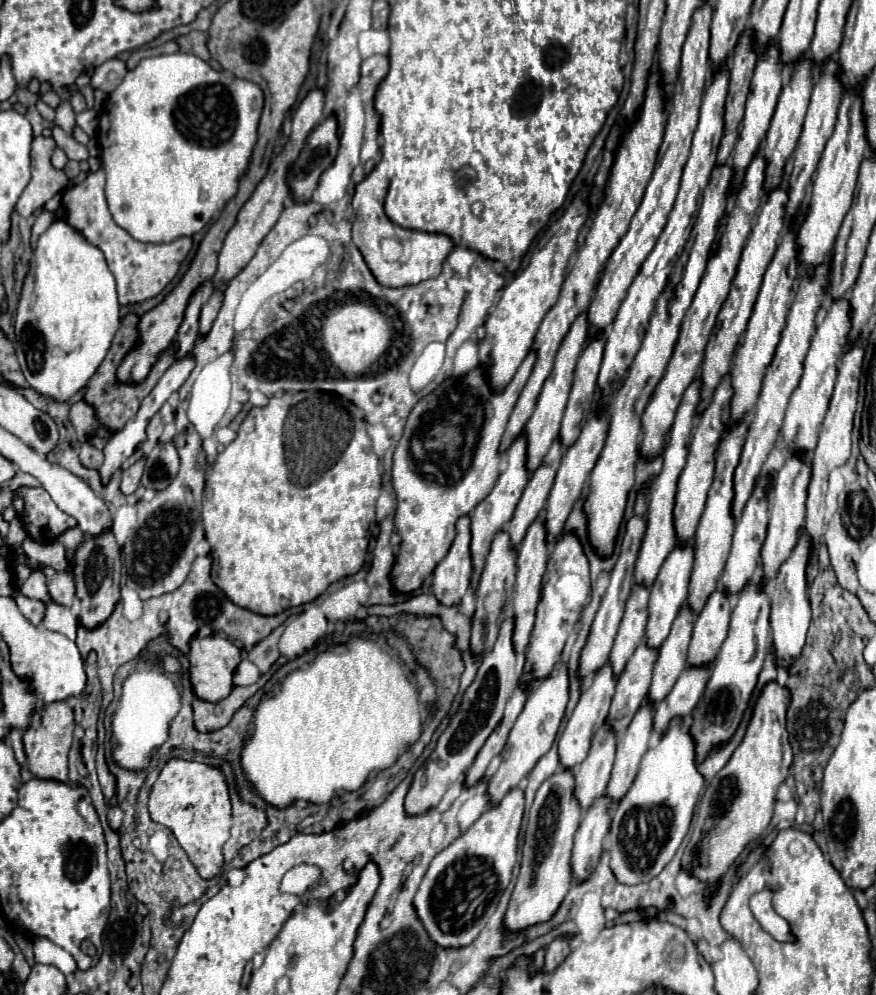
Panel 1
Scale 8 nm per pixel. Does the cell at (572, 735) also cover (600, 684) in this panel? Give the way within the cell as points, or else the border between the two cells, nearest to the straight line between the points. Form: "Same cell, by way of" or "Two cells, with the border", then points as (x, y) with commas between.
Same cell, by way of (583, 732)

